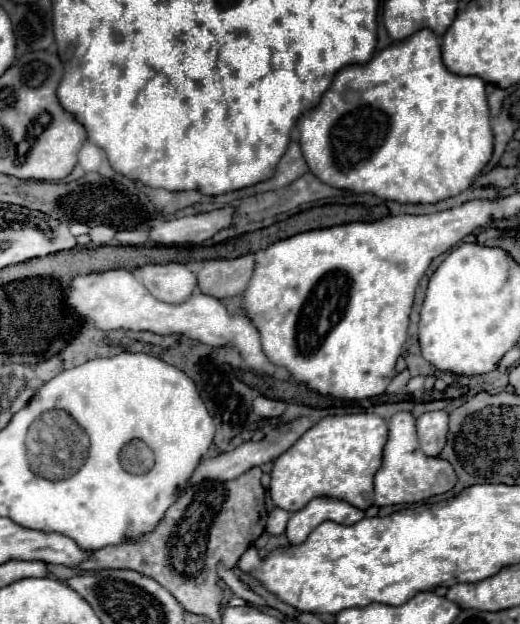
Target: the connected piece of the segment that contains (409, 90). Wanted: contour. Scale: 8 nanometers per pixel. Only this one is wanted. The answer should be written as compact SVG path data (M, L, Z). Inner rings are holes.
M430 29L392 43L372 57L366 67L340 69L322 101L304 113L296 127L302 155L322 183L396 203L438 203L466 191L494 151L486 83L480 77L450 73L440 57L440 39Z

